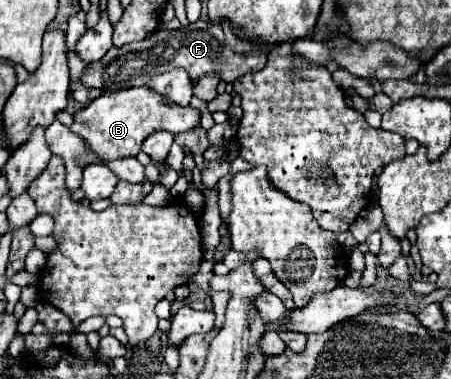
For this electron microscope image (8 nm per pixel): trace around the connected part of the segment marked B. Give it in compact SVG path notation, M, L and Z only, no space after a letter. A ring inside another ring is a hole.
M133 87L127 91L105 93L99 99L91 101L85 109L75 113L73 125L69 129L75 135L79 135L101 161L113 161L137 157L137 153L141 151L141 143L155 131L169 131L177 135L197 127L197 123L199 123L197 109L159 101L159 95L155 95L151 89Z

